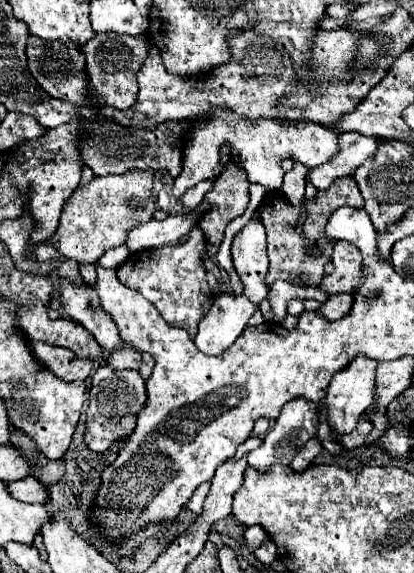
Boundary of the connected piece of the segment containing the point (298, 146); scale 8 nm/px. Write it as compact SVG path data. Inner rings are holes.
M211 117L205 125L193 123L193 133L189 133L189 145L185 147L185 165L181 175L175 179L173 195L181 197L189 187L197 185L199 181L217 179L227 165L221 163L221 145L231 147L229 163L237 165L241 171L247 173L249 183L263 185L267 191L279 191L283 183L283 169L281 163L285 159L303 163L305 167L317 167L325 163L337 151L337 133L325 129L319 123L311 121L293 121L289 125L279 125L277 119L257 119L249 121L245 117Z

